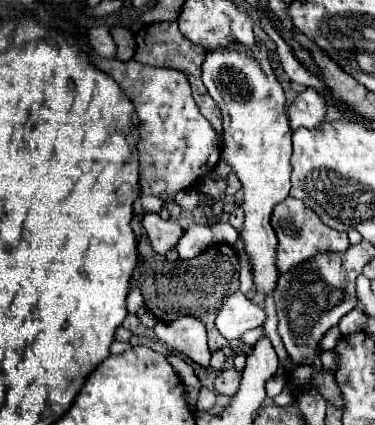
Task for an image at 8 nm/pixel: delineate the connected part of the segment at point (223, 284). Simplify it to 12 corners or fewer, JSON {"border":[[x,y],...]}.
{"border":[[146,244],[136,286],[156,320],[194,316],[220,348],[222,302],[240,288],[228,244],[166,262]]}

